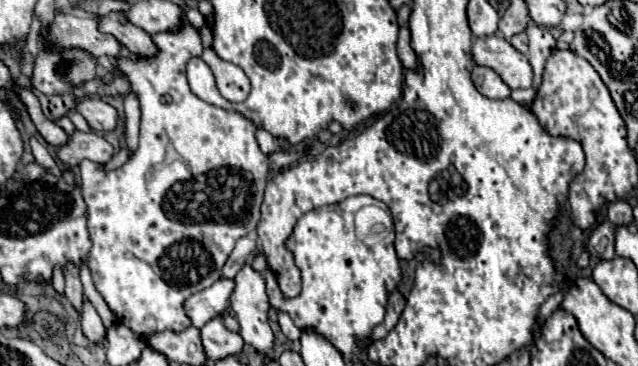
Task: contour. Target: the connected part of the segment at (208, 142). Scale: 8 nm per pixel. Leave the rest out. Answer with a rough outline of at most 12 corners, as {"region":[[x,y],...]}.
{"region":[[200,34],[120,58],[140,144],[80,162],[110,310],[190,326],[258,226],[270,160],[186,82]]}

